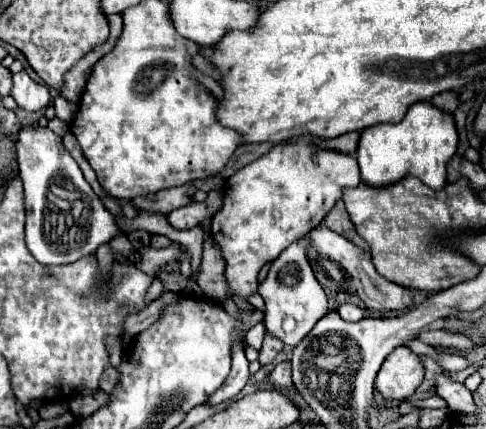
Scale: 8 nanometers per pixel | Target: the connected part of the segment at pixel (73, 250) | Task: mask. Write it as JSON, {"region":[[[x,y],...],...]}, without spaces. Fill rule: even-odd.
{"region":[[[24,128],[18,136],[18,166],[20,166],[20,180],[24,184],[24,210],[26,210],[26,246],[32,256],[44,266],[60,266],[72,264],[88,254],[94,254],[98,246],[108,244],[112,238],[126,234],[128,240],[138,248],[150,242],[150,232],[134,230],[124,232],[114,216],[104,208],[100,198],[94,194],[90,184],[84,180],[80,166],[72,158],[72,154],[64,148],[62,138],[56,136],[50,128]]]}

